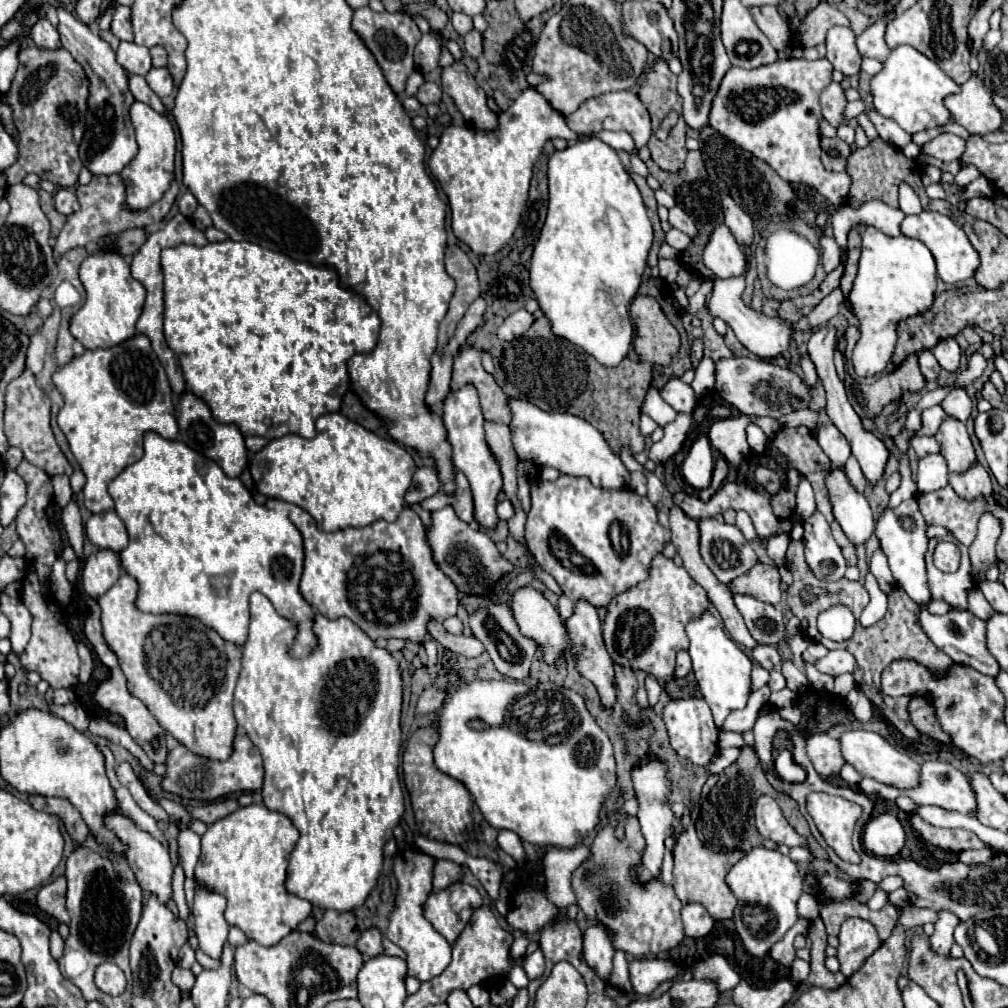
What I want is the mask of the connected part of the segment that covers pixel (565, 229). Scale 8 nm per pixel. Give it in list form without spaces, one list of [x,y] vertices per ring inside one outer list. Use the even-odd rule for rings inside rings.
[[[600,138],[578,140],[564,150],[556,150],[548,158],[548,188],[548,218],[534,246],[530,288],[534,290],[542,312],[550,318],[552,332],[556,336],[574,342],[584,352],[592,354],[600,364],[616,366],[628,354],[632,344],[634,328],[628,308],[642,282],[654,238],[640,190],[626,172],[616,150]]]

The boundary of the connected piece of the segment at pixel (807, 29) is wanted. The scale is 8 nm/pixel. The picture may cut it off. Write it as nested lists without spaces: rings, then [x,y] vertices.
[[[822,2],[822,4],[816,6],[816,10],[812,10],[804,18],[800,30],[792,38],[792,44],[798,46],[798,42],[800,42],[804,48],[818,46],[818,44],[824,42],[826,32],[832,26],[850,26],[850,22],[848,22],[848,18],[836,6],[832,6],[828,2]]]

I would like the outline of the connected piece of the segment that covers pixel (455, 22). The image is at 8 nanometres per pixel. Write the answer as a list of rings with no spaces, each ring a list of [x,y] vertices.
[[[454,12],[450,20],[452,20],[452,26],[454,26],[454,30],[456,30],[460,36],[464,36],[464,34],[468,34],[468,32],[472,30],[472,18],[470,18],[470,16],[466,16],[466,14]]]

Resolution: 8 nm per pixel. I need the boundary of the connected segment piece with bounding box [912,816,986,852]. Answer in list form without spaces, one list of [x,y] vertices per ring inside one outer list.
[[[912,816],[912,828],[918,830],[926,842],[930,842],[942,850],[962,852],[962,850],[970,850],[970,848],[986,848],[986,844],[970,830],[936,828],[936,826],[926,824],[920,816]]]

